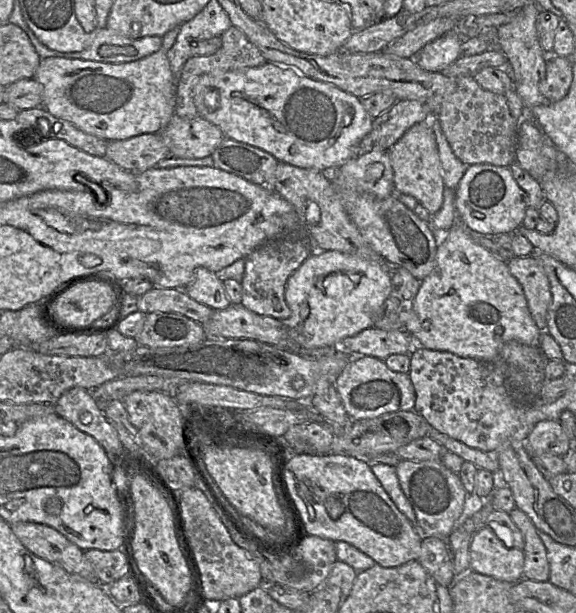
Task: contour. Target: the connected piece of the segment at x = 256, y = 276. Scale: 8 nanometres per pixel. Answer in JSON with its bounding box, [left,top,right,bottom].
[241,234,314,321]

